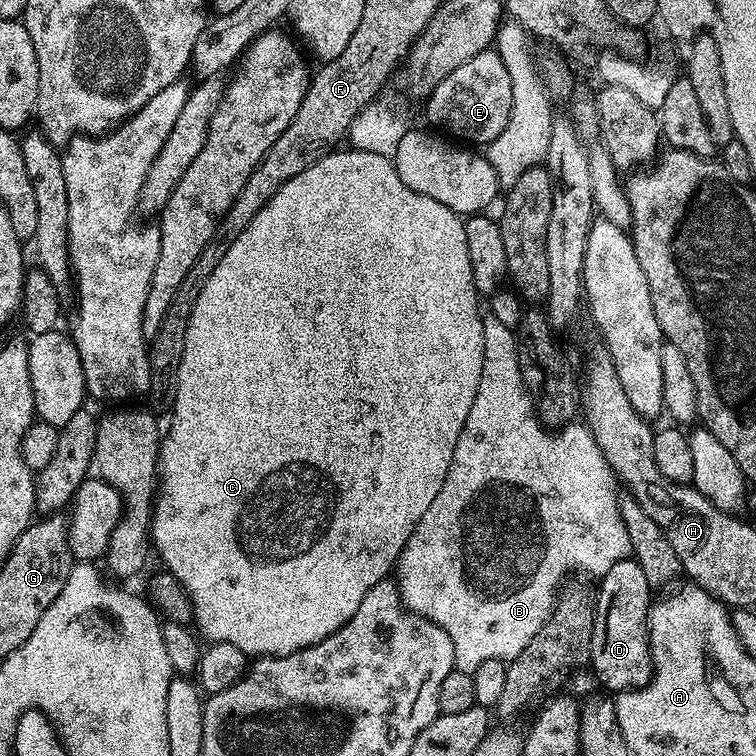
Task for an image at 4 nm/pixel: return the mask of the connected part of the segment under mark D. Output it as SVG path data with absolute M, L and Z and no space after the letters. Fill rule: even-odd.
M625 558L618 561L604 576L599 577L600 593L595 607L608 608L603 616L594 615L592 640L586 652L592 655L592 668L596 676L612 694L640 688L652 678L652 652L648 649L646 625L648 622L648 591L650 585L639 560Z

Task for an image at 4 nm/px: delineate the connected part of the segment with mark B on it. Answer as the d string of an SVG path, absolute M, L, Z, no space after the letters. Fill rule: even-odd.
M485 319L482 382L478 382L474 406L470 406L470 414L466 414L462 434L458 434L458 446L454 446L454 458L450 462L450 470L446 470L446 482L442 482L442 490L438 490L434 502L430 502L426 509L426 514L422 514L418 526L414 526L414 534L410 534L398 561L400 596L412 611L428 617L433 624L440 624L450 634L450 642L454 642L457 672L474 673L482 662L490 659L503 662L515 660L518 654L522 654L522 650L526 650L528 643L543 630L557 607L556 587L564 574L564 560L590 560L570 540L566 540L566 528L556 528L556 520L580 520L580 496L572 496L572 472L580 472L580 456L597 456L601 452L600 447L595 444L593 448L588 448L588 439L592 433L583 423L565 423L561 432L547 432L544 429L547 428L545 421L540 419L520 373L516 345L516 333L513 329L502 326L502 322L497 320Z

